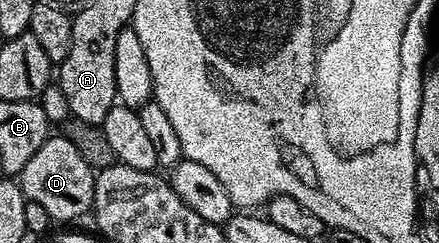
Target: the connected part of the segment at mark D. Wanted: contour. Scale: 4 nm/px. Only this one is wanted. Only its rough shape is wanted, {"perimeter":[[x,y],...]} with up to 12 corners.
{"perimeter":[[55,133],[17,182],[53,221],[92,210],[96,172]]}

